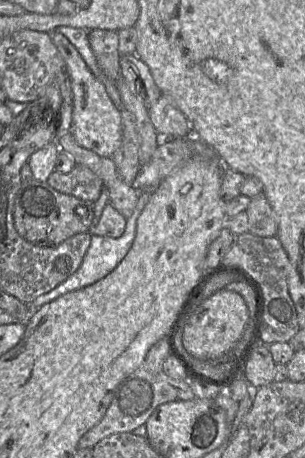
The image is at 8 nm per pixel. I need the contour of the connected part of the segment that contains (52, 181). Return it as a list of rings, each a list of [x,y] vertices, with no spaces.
[[[80,164],[68,173],[54,170],[46,181],[59,192],[90,202],[99,198],[104,187],[102,180],[91,169]]]

